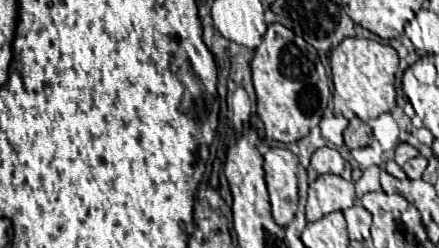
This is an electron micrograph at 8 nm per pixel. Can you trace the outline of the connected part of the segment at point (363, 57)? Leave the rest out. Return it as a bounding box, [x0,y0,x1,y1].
[331,38,399,122]

